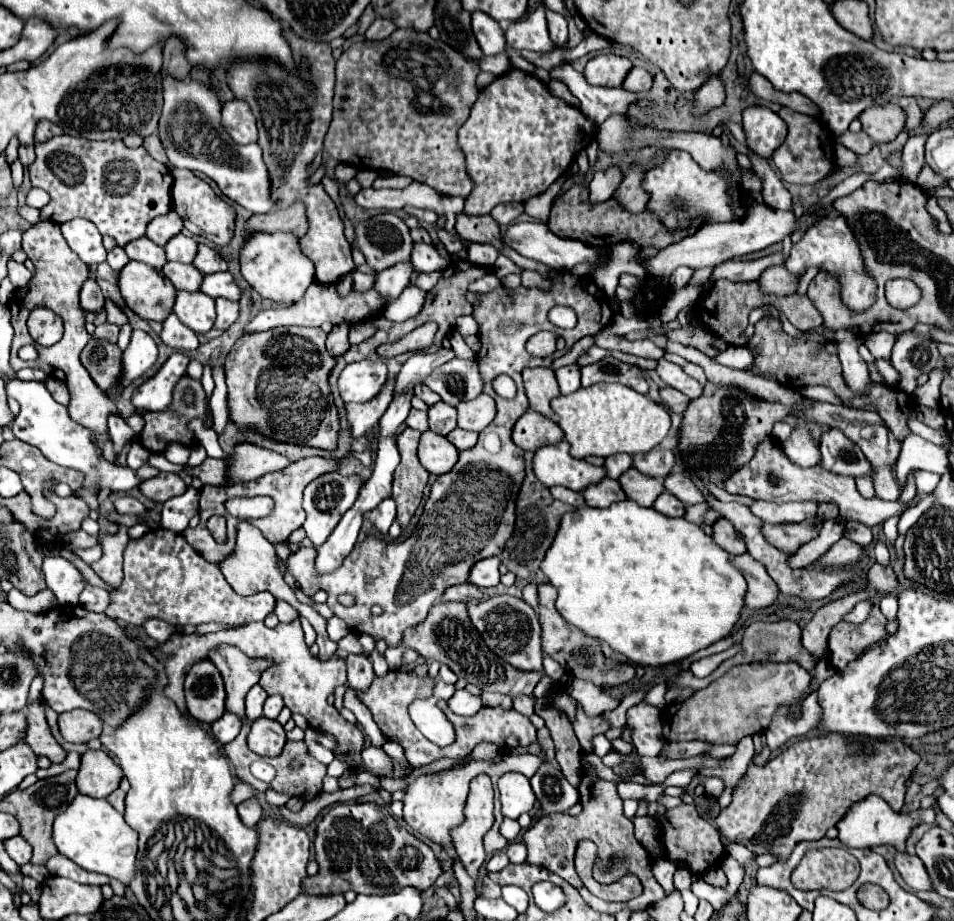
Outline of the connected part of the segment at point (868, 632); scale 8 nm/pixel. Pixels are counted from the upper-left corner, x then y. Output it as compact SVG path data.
M874 604L868 620L860 626L852 622L838 622L828 636L832 668L844 672L850 662L854 662L862 652L866 652L886 636L886 618L882 616L878 604Z

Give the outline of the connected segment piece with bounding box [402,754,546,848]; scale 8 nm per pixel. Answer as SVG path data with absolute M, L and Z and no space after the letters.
M520 754L514 758L494 758L494 760L480 760L480 762L468 762L466 766L460 768L450 768L450 770L442 770L436 774L424 774L420 778L416 778L412 784L408 784L406 788L406 796L404 796L404 822L416 830L420 836L430 838L432 842L444 846L444 848L452 848L452 838L450 838L450 830L460 826L464 822L464 804L466 804L466 796L468 796L468 784L474 776L478 774L488 774L492 778L493 787L497 787L498 778L508 772L508 770L516 770L528 776L534 776L534 772L538 770L538 766L542 766L546 760L536 756L536 754Z

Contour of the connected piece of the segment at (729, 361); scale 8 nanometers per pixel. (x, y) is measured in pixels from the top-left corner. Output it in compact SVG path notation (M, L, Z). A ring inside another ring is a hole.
M730 346L712 358L713 361L730 368L745 370L753 364L753 356L746 347Z

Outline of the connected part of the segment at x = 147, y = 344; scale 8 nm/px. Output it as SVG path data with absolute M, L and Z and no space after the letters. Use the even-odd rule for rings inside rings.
M134 330L128 348L122 354L122 372L118 376L118 386L108 392L110 400L116 404L120 400L122 390L140 378L146 370L150 370L158 360L158 346L156 342L144 332Z

